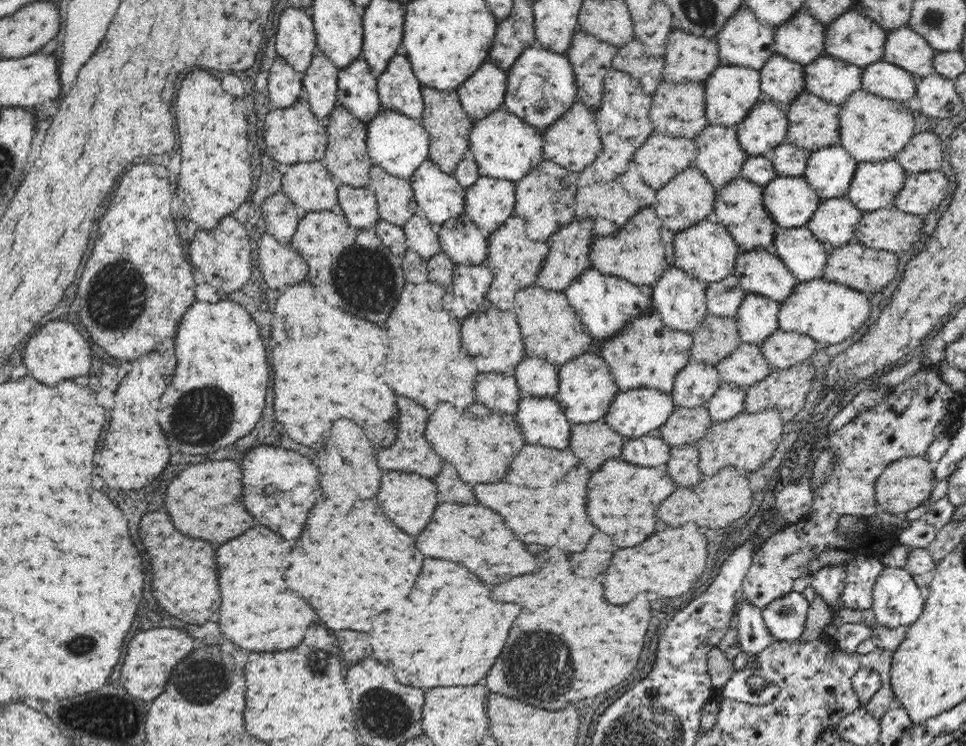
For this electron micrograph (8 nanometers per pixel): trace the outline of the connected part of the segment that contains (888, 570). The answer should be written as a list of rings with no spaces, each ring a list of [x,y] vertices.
[[[884,567],[873,588],[876,620],[882,627],[909,627],[922,615],[925,592],[918,589],[906,568]]]

